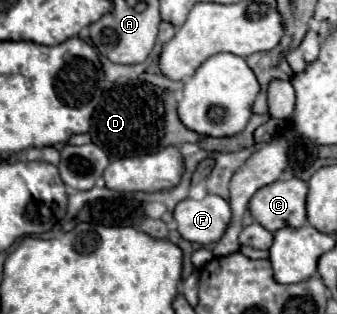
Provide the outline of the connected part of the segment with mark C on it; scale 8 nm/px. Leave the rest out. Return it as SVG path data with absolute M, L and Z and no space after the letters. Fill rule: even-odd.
M282 178L262 186L250 200L250 214L266 230L276 232L286 226L306 224L306 182L298 178Z

